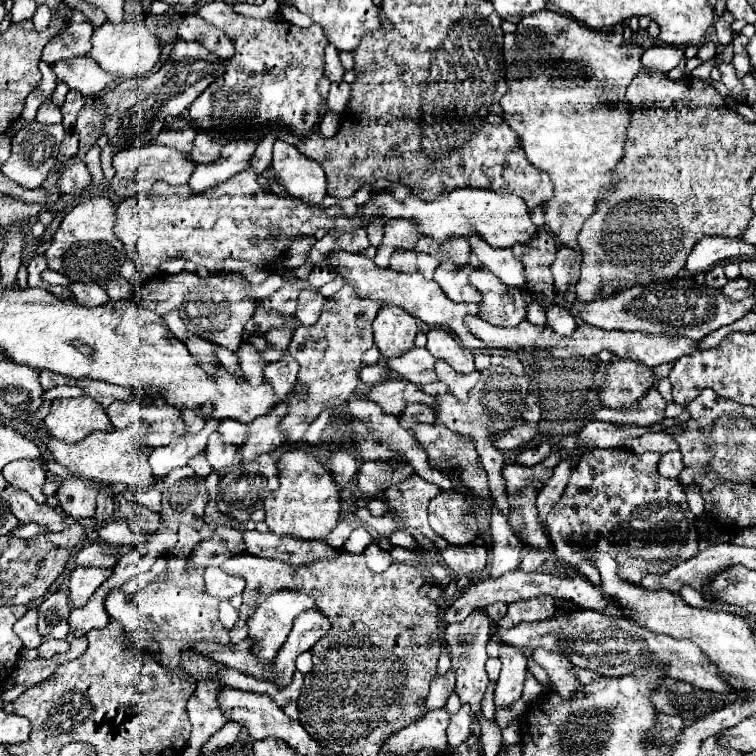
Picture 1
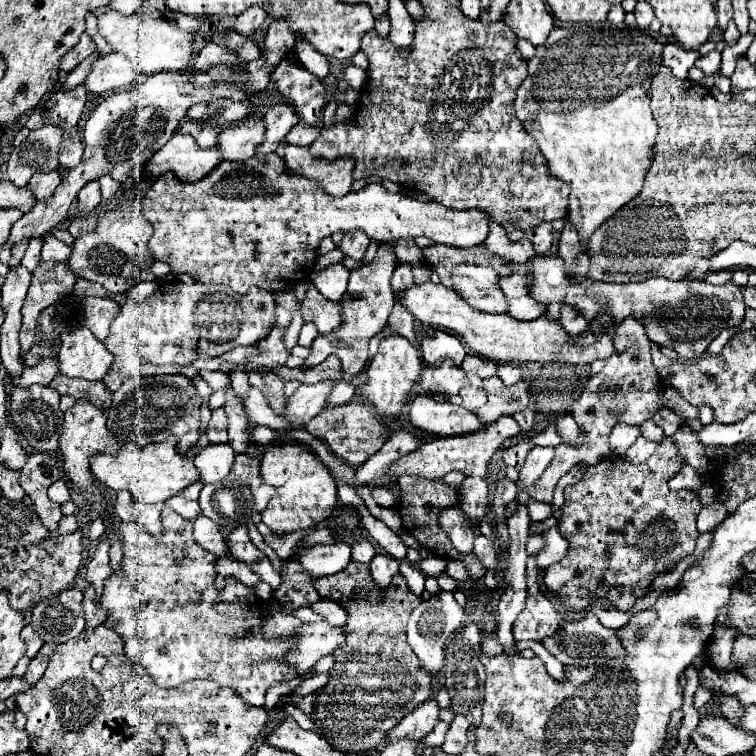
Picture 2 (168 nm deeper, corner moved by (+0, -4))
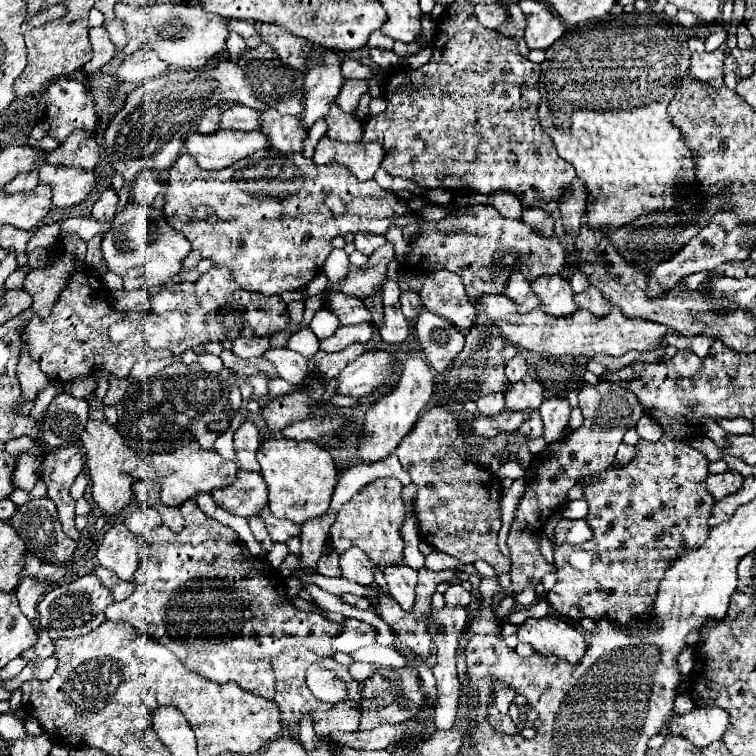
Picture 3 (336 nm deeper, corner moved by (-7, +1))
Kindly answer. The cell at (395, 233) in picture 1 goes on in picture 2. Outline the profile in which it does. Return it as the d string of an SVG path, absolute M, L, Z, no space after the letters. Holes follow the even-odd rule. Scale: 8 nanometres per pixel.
M380 244L376 258L368 264L362 264L358 270L354 270L350 274L346 296L342 296L342 300L340 300L342 312L346 316L344 324L336 332L320 334L318 338L314 338L314 342L310 346L310 356L306 358L304 368L314 368L318 362L322 362L330 354L338 356L340 362L342 362L342 366L340 366L342 376L340 376L340 380L332 382L330 396L324 404L324 410L326 408L336 408L336 406L346 404L354 398L356 386L352 384L352 380L368 364L368 342L370 342L372 336L376 336L386 326L388 314L392 312L392 306L394 306L394 292L392 292L392 286L390 286L390 278L392 278L392 272L394 272L396 264L398 264L398 258L394 254L394 248L390 244Z

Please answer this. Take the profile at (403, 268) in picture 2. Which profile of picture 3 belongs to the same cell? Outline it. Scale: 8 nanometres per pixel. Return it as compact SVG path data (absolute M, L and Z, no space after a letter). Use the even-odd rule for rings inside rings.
M415 291L401 293L401 307L403 307L403 315L407 317L407 321L417 319L417 315L423 311L423 303Z

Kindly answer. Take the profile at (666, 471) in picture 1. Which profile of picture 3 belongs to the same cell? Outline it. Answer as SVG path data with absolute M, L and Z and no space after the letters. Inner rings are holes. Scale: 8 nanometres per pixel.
M727 471L721 475L709 475L707 477L707 491L715 497L715 501L725 499L727 495L733 495L741 489L743 485L743 475L739 471Z

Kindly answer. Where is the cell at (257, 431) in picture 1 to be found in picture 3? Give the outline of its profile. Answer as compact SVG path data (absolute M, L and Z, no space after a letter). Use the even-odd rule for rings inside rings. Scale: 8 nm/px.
M365 351L339 373L337 393L349 397L371 395L387 383L387 377L395 371L395 365L397 357L389 351Z

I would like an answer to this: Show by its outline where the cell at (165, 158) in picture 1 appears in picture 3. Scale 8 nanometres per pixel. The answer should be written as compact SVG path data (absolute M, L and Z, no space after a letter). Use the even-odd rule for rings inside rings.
M217 131L213 135L191 135L185 149L203 169L225 169L243 157L251 157L259 149L267 149L267 137L257 131Z

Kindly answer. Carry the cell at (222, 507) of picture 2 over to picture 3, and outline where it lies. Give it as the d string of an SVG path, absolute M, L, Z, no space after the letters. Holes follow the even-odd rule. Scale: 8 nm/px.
M241 469L233 485L213 491L213 499L225 511L247 519L259 515L259 511L267 507L267 487L259 473Z

